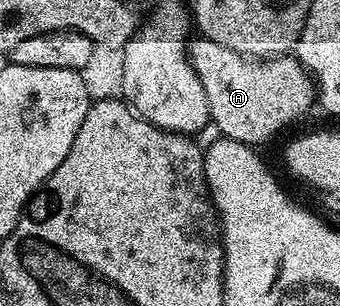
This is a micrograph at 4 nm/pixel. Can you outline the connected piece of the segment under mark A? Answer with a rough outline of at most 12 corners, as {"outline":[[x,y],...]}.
{"outline":[[186,50],[223,138],[261,145],[314,107],[291,54]]}

